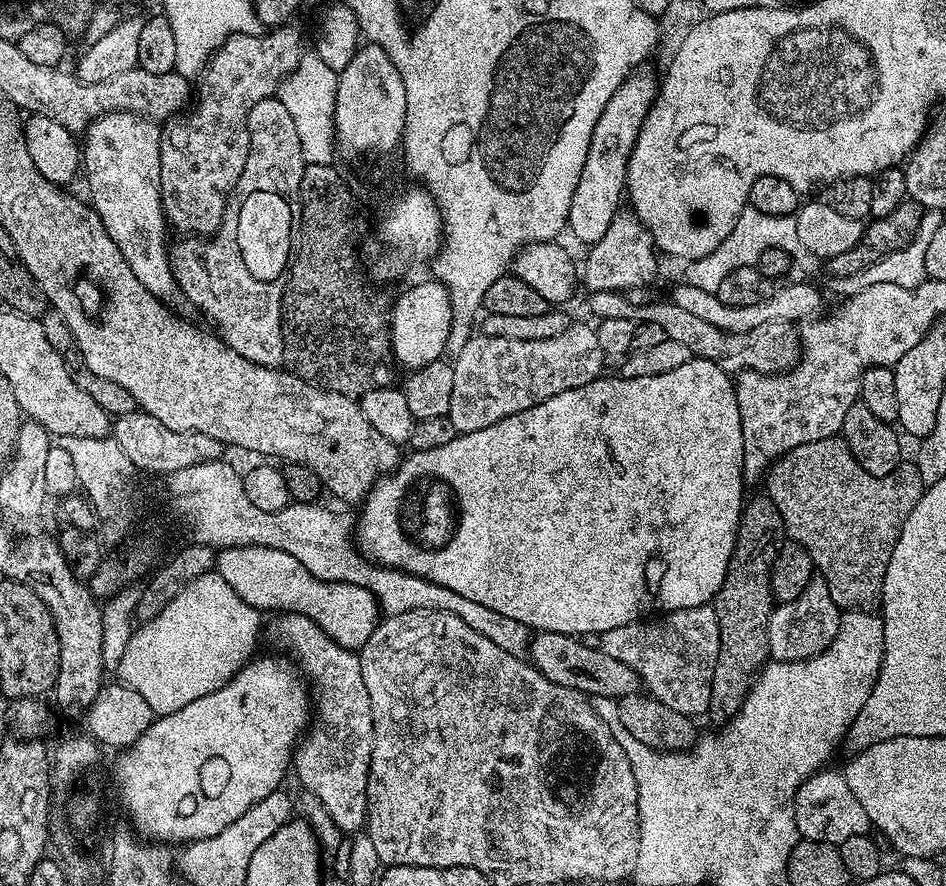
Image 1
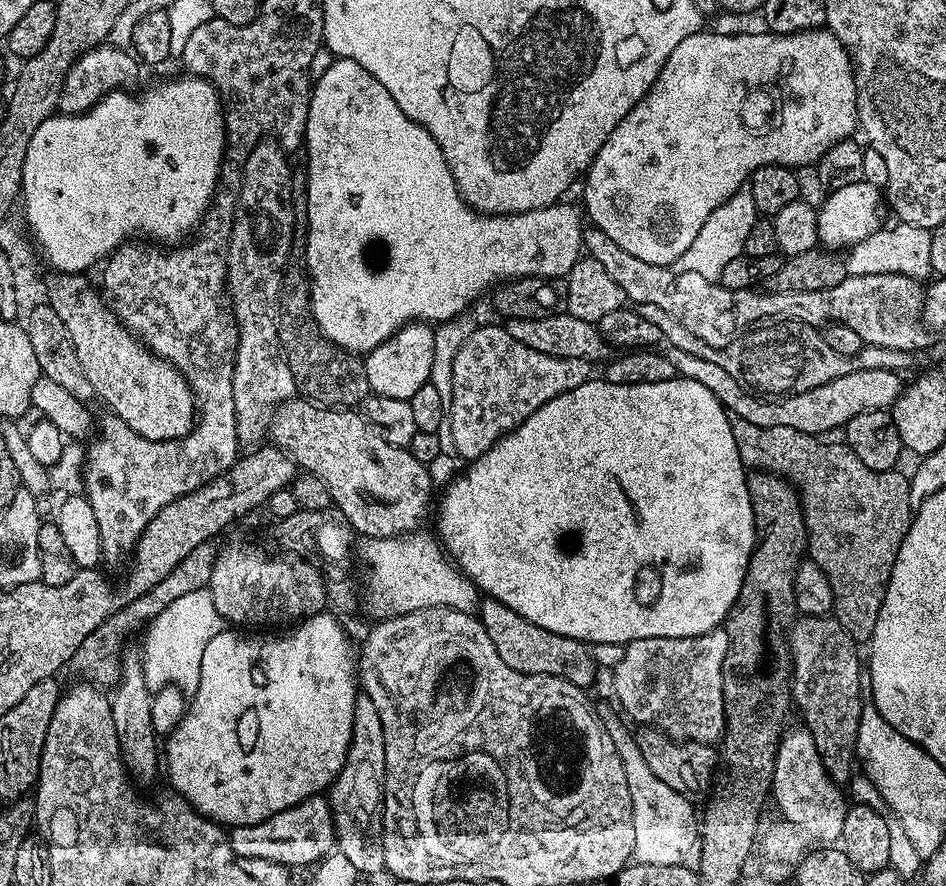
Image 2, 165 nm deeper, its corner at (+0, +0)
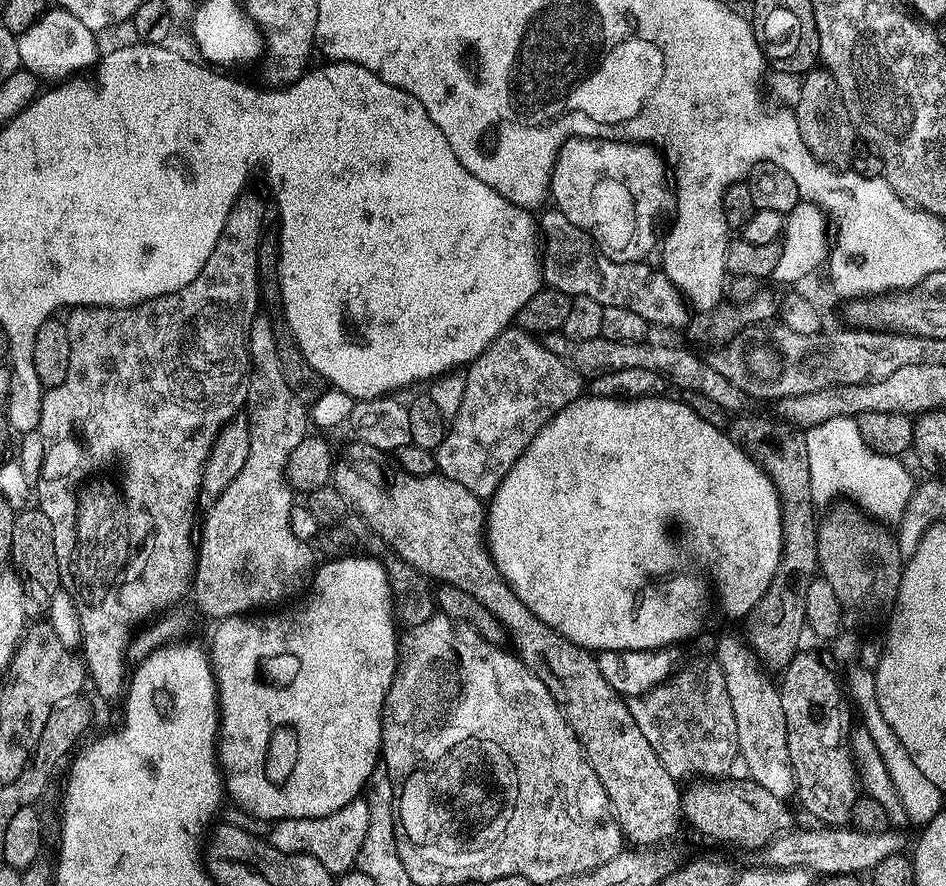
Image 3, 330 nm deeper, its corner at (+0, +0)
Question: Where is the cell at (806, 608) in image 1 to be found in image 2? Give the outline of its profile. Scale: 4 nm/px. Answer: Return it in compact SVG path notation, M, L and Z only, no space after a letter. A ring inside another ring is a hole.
M831 615L827 616L800 616L793 623L788 633L788 648L792 651L792 699L795 711L800 711L803 727L814 738L814 746L818 746L818 754L822 758L822 766L826 770L838 768L834 774L834 781L844 786L851 781L854 775L852 764L856 760L856 745L861 739L860 719L864 716L866 700L860 697L860 680L862 684L862 656L856 653L857 641L842 630L842 626Z

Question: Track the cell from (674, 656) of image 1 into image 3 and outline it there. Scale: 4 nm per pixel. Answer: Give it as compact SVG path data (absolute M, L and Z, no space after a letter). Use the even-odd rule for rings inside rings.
M715 658L696 660L685 666L681 672L673 671L667 679L655 684L641 696L627 697L630 714L638 722L638 730L646 737L646 742L654 746L662 766L677 780L687 778L724 778L729 775L732 763L737 763L740 755L738 746L738 726L734 722L734 706L730 706L730 694L726 692L726 678L722 666Z

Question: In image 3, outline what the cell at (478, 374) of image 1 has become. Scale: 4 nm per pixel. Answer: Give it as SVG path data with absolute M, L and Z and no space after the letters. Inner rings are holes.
M515 326L498 333L490 346L482 350L480 357L467 365L464 377L466 391L462 394L462 406L458 406L458 414L454 414L447 425L444 441L435 450L436 467L439 475L466 486L470 494L490 498L498 490L502 478L506 478L510 466L514 466L526 446L530 446L545 422L558 410L579 398L582 394L582 377L572 369L569 361L558 358L558 354L550 354L550 350L546 350L533 333L524 332Z

